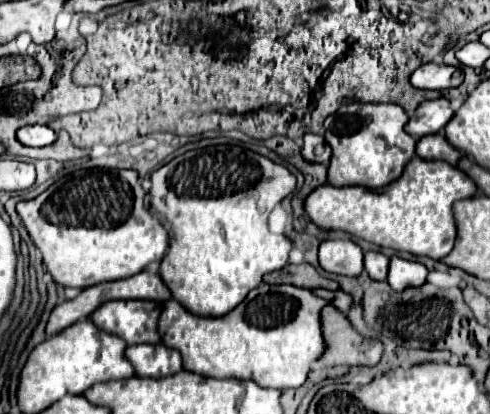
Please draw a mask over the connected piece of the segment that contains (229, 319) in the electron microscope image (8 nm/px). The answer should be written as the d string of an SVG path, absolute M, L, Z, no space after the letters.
M261 284L249 296L233 308L233 312L227 312L225 316L219 318L203 318L187 312L179 302L167 300L161 306L161 316L159 316L159 332L161 332L161 342L165 342L167 348L175 348L181 352L183 358L183 370L189 370L193 374L205 376L205 378L245 378L253 380L265 388L299 388L311 370L311 364L323 354L325 342L321 334L321 322L319 322L319 312L327 302L323 298L313 296L305 288L281 284L281 286L271 286L271 284Z

